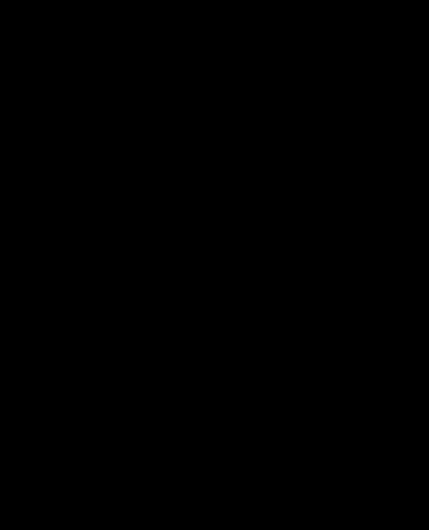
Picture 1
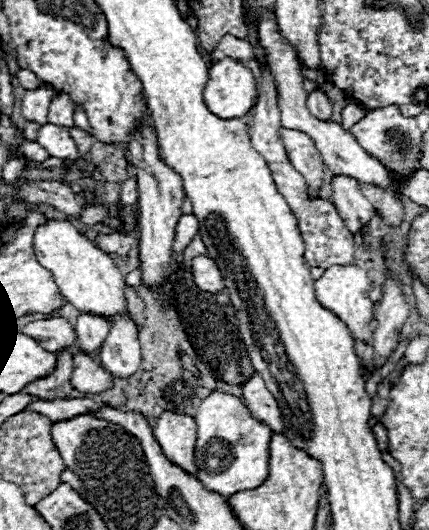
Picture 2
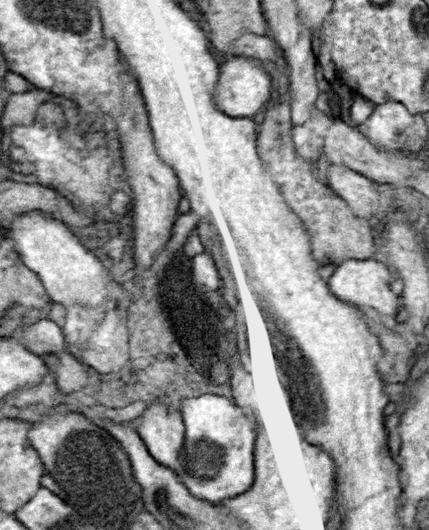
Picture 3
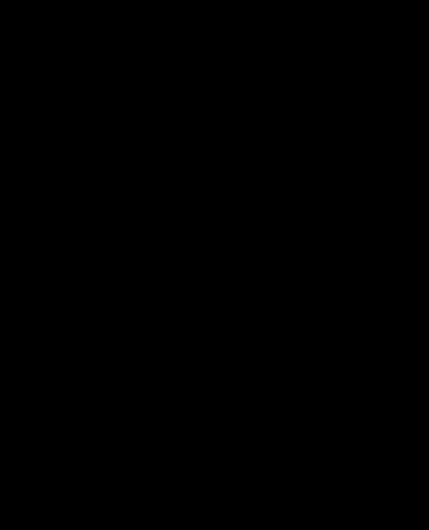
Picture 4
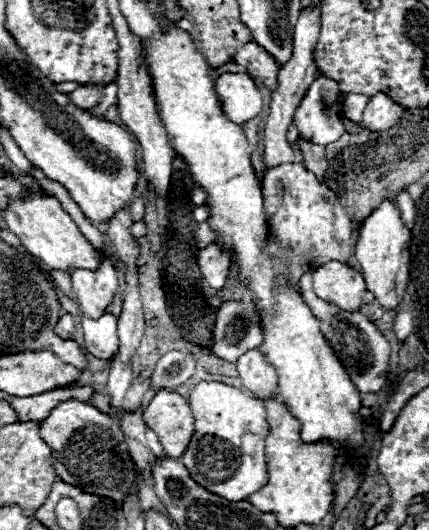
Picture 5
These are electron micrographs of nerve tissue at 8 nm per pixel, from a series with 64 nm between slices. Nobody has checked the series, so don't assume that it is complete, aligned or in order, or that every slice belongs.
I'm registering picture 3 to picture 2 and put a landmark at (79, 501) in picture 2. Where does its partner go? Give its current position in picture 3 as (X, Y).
(60, 507)

